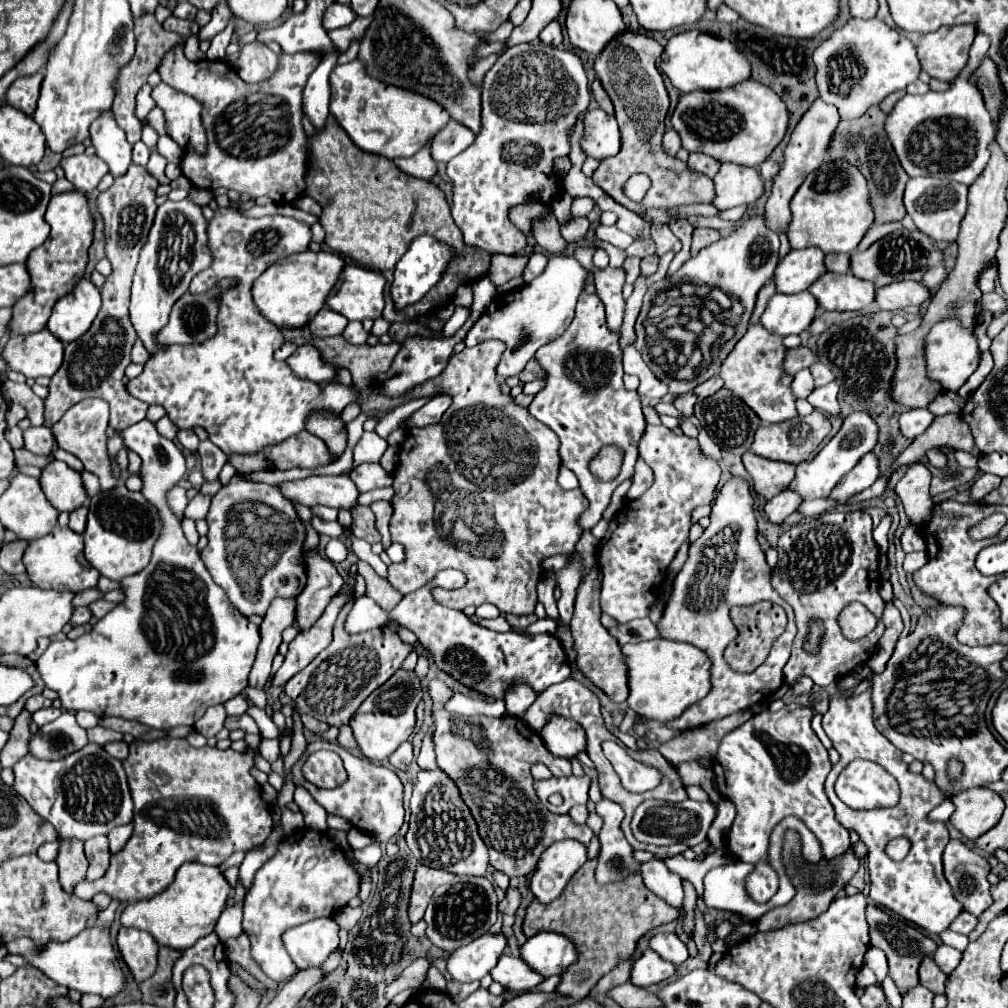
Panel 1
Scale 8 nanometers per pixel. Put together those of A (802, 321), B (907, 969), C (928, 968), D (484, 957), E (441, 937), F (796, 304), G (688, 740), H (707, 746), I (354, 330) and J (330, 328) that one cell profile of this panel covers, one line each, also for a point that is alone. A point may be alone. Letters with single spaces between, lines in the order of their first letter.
A F
B
C
D
E
G H
I
J

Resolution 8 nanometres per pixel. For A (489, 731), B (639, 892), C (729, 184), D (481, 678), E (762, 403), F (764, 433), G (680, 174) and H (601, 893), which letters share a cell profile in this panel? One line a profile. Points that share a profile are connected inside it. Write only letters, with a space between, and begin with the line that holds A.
A
B H
C
D
E
F
G

